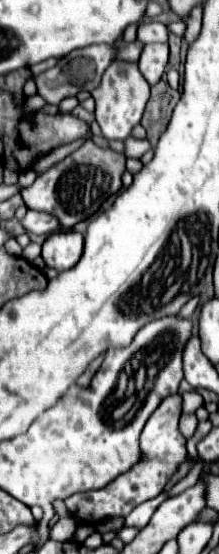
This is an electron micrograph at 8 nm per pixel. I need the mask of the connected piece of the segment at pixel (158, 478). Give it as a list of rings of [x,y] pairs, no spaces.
[[[171,395],[163,399],[157,411],[153,411],[149,421],[145,423],[145,429],[141,433],[139,463],[135,463],[129,471],[121,473],[117,479],[113,479],[113,483],[109,483],[103,489],[89,493],[75,493],[67,497],[65,505],[69,513],[81,523],[101,523],[113,517],[127,517],[137,505],[157,497],[165,489],[173,473],[179,469],[179,465],[187,459],[185,437],[179,431],[179,417],[181,417],[181,395]]]

